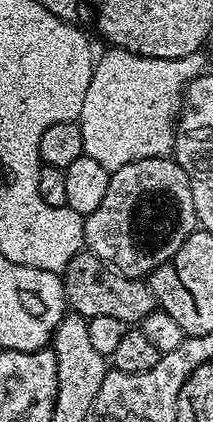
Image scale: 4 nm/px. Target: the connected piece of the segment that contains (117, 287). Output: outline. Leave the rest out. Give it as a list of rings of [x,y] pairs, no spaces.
[[[81,250],[64,267],[62,279],[67,307],[75,315],[85,317],[89,321],[94,318],[118,318],[118,322],[125,326],[136,326],[144,322],[140,320],[146,319],[158,308],[154,294],[143,279],[123,276],[121,272],[117,272],[87,250]]]

